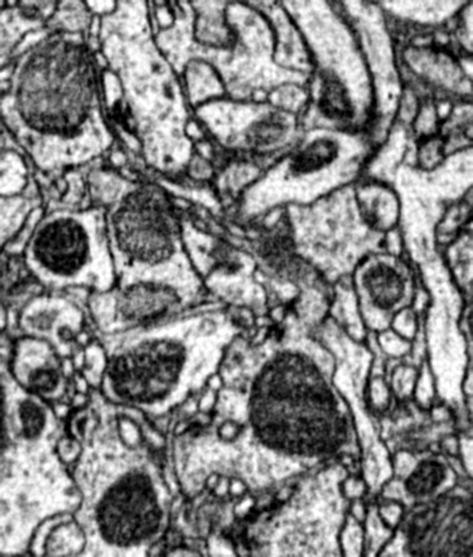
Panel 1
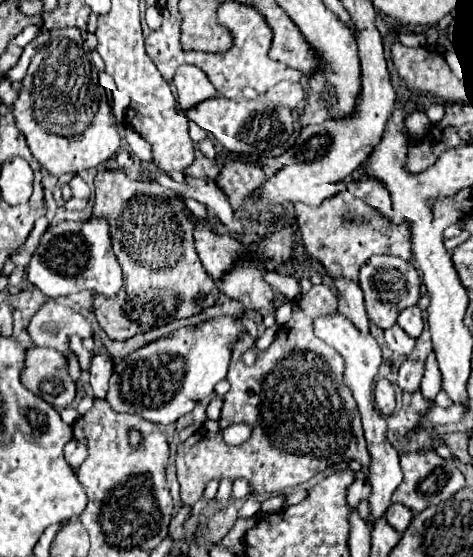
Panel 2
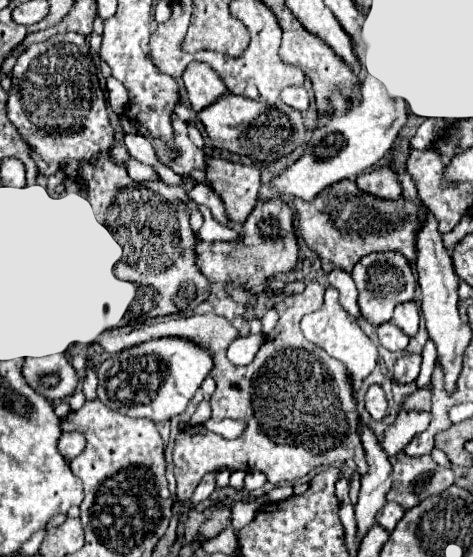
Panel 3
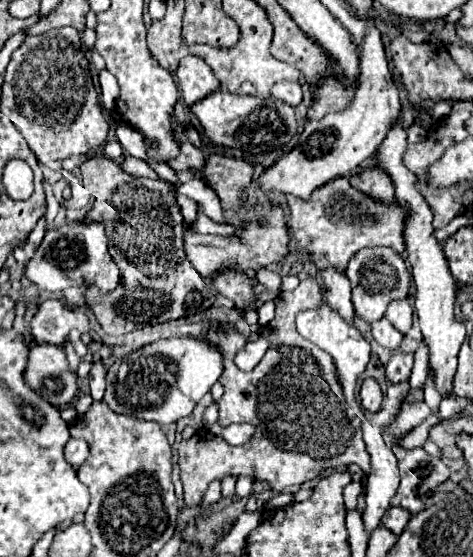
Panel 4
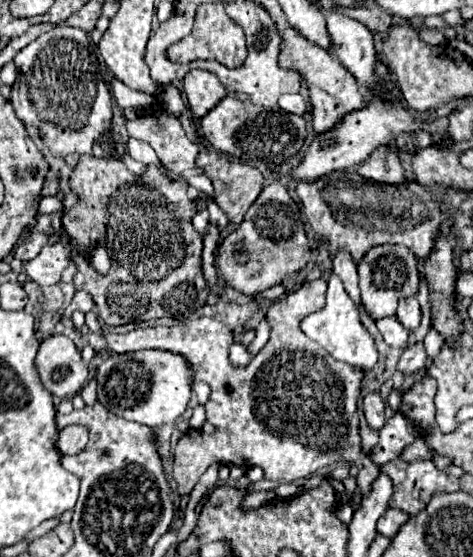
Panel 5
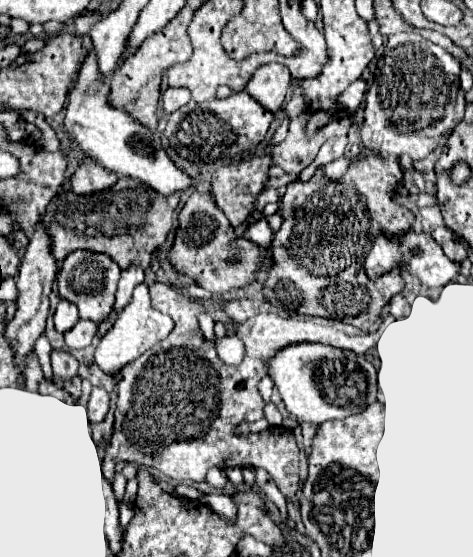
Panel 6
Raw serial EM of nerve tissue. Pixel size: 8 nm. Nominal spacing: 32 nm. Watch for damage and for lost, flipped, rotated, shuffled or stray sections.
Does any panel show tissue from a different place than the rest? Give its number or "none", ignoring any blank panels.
none

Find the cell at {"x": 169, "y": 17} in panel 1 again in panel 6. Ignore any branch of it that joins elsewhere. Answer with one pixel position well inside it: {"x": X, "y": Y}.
{"x": 308, "y": 8}

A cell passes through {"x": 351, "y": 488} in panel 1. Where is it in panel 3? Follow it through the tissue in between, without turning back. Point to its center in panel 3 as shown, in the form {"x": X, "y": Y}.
{"x": 343, "y": 494}

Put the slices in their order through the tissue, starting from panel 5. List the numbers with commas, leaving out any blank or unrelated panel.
5, 6, 3, 4, 2, 1

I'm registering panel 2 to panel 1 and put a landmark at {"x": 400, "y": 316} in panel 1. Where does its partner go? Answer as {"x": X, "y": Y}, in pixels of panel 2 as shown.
{"x": 405, "y": 315}

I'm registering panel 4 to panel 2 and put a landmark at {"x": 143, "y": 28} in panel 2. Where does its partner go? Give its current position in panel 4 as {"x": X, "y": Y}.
{"x": 146, "y": 20}

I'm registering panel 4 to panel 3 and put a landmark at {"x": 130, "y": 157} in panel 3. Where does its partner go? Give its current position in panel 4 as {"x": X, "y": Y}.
{"x": 124, "y": 152}

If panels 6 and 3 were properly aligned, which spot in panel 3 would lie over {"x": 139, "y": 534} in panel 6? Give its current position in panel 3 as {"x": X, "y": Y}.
{"x": 333, "y": 534}

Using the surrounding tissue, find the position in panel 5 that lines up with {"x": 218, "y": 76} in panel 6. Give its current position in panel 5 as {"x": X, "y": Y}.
{"x": 250, "y": 84}

